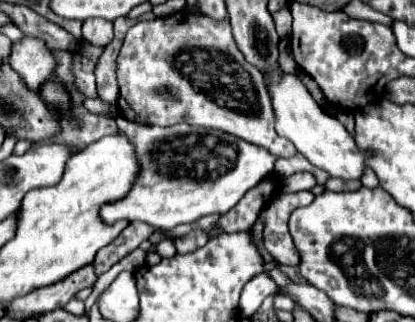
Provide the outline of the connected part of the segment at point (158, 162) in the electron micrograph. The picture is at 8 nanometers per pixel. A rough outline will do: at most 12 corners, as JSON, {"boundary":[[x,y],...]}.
{"boundary":[[191,124],[117,126],[139,174],[105,224],[225,214],[275,156]]}

